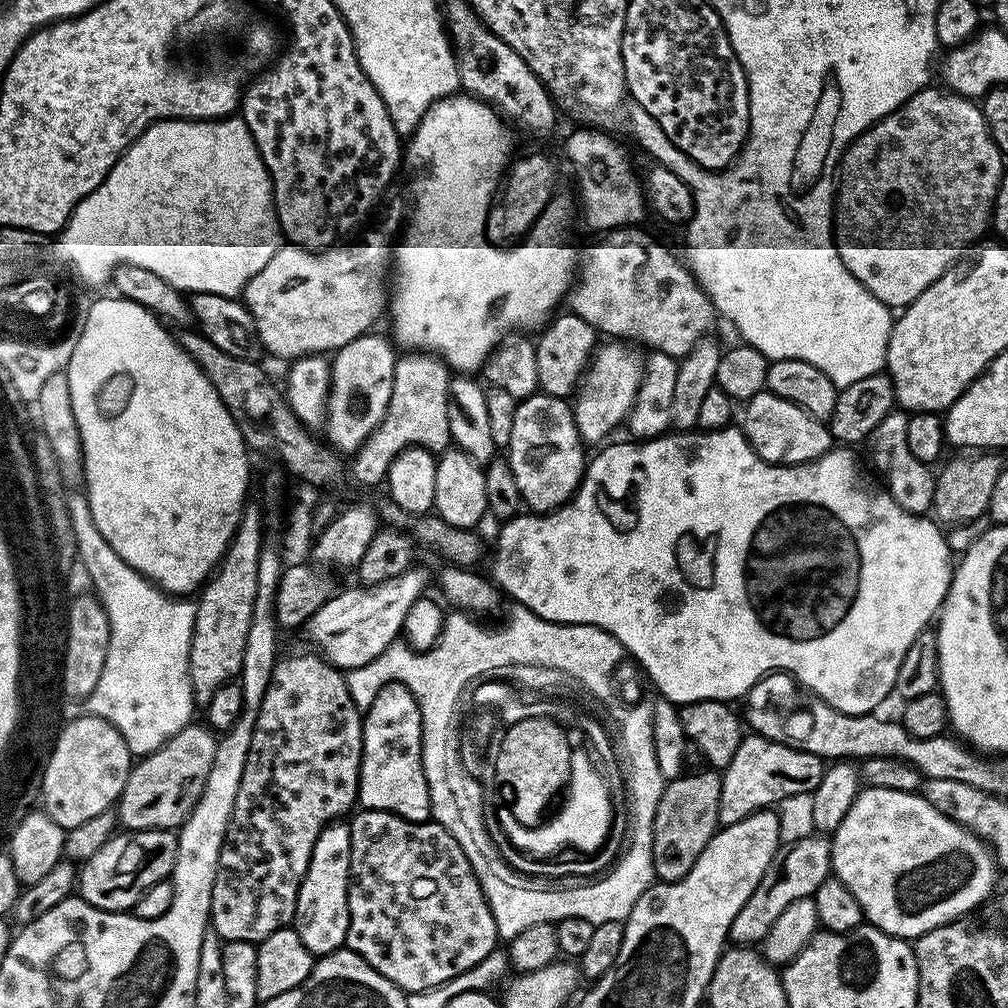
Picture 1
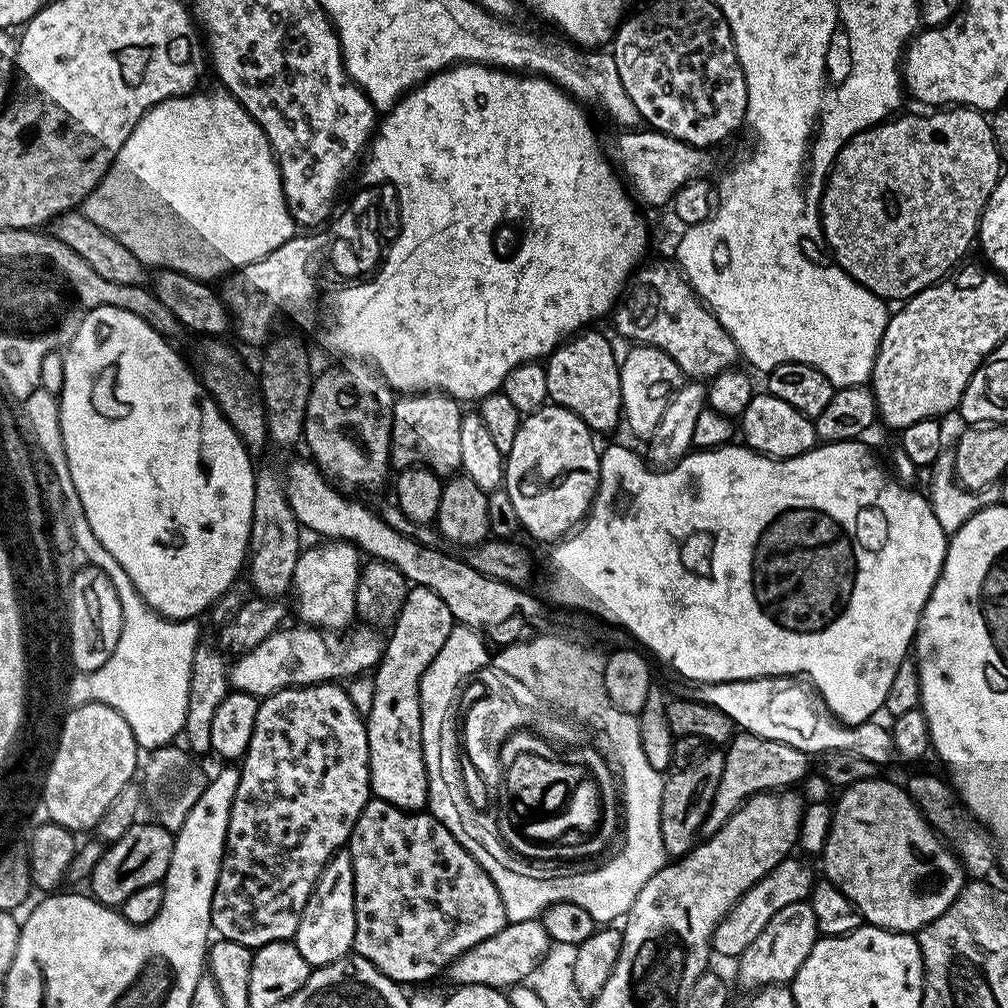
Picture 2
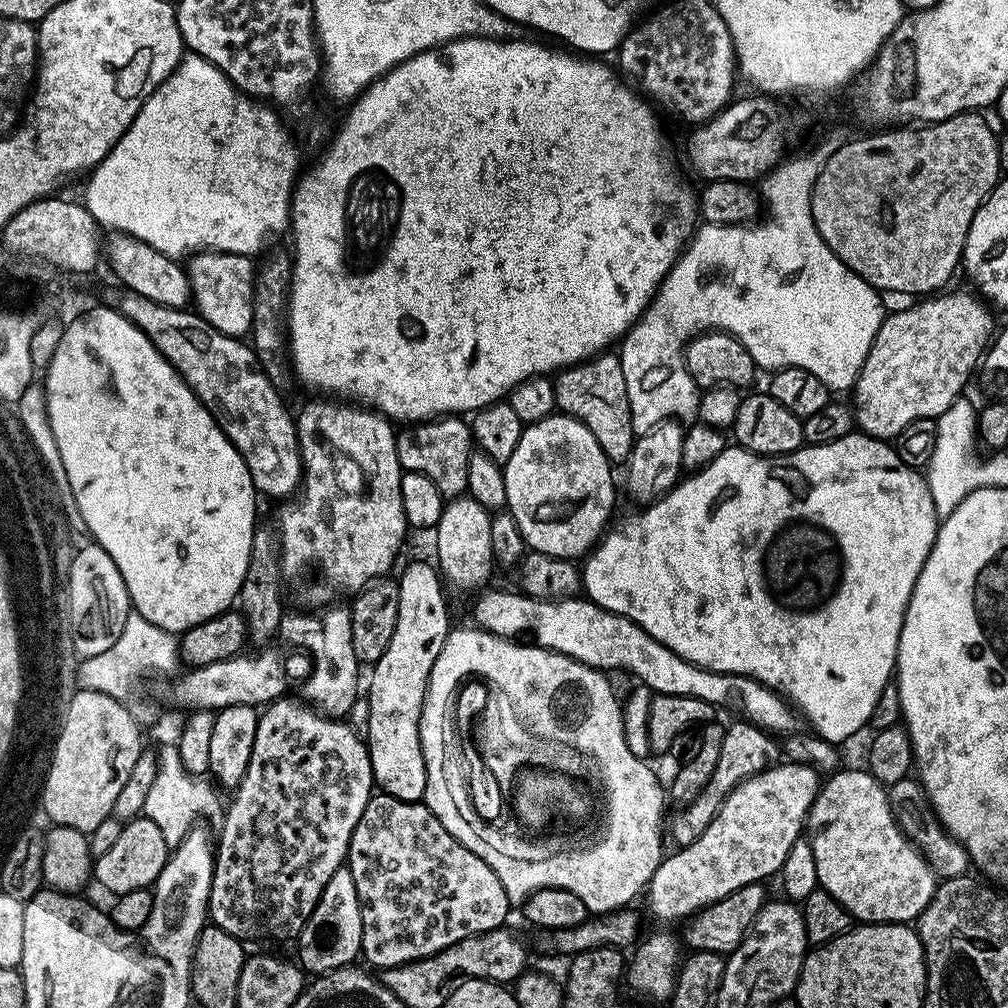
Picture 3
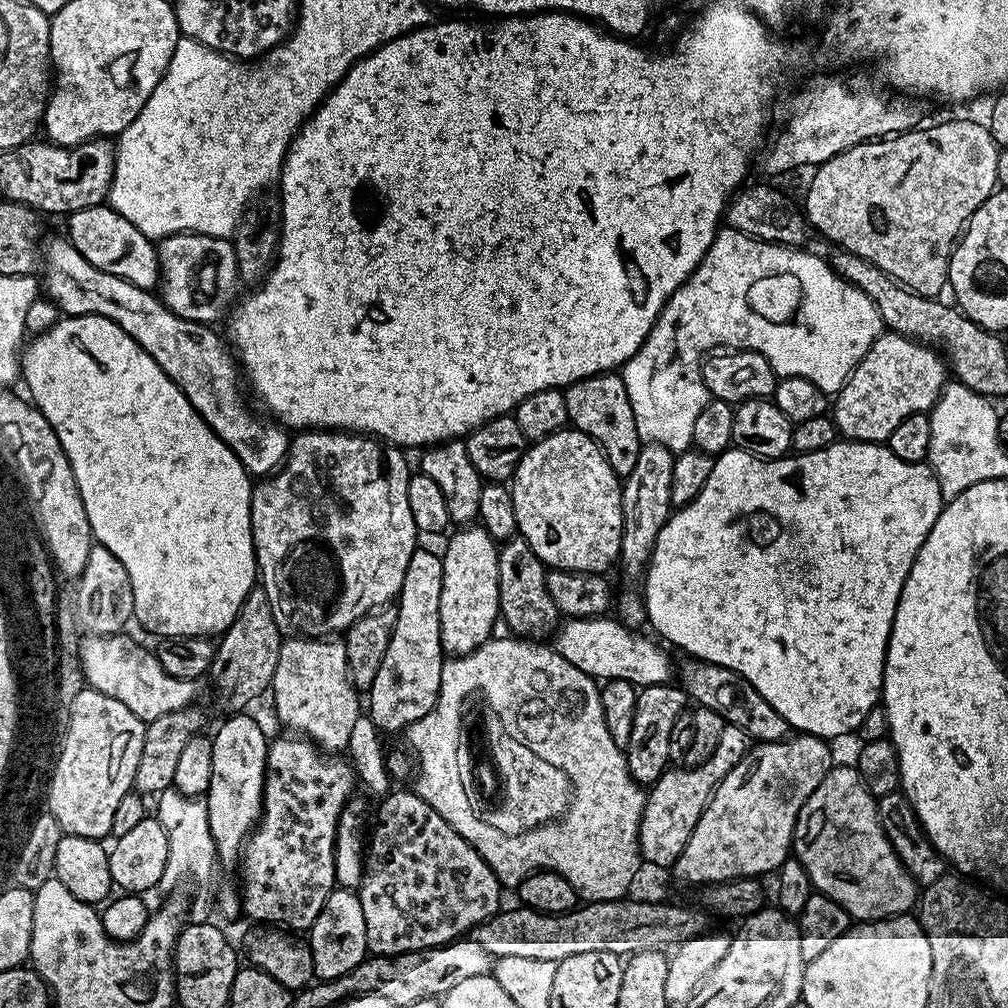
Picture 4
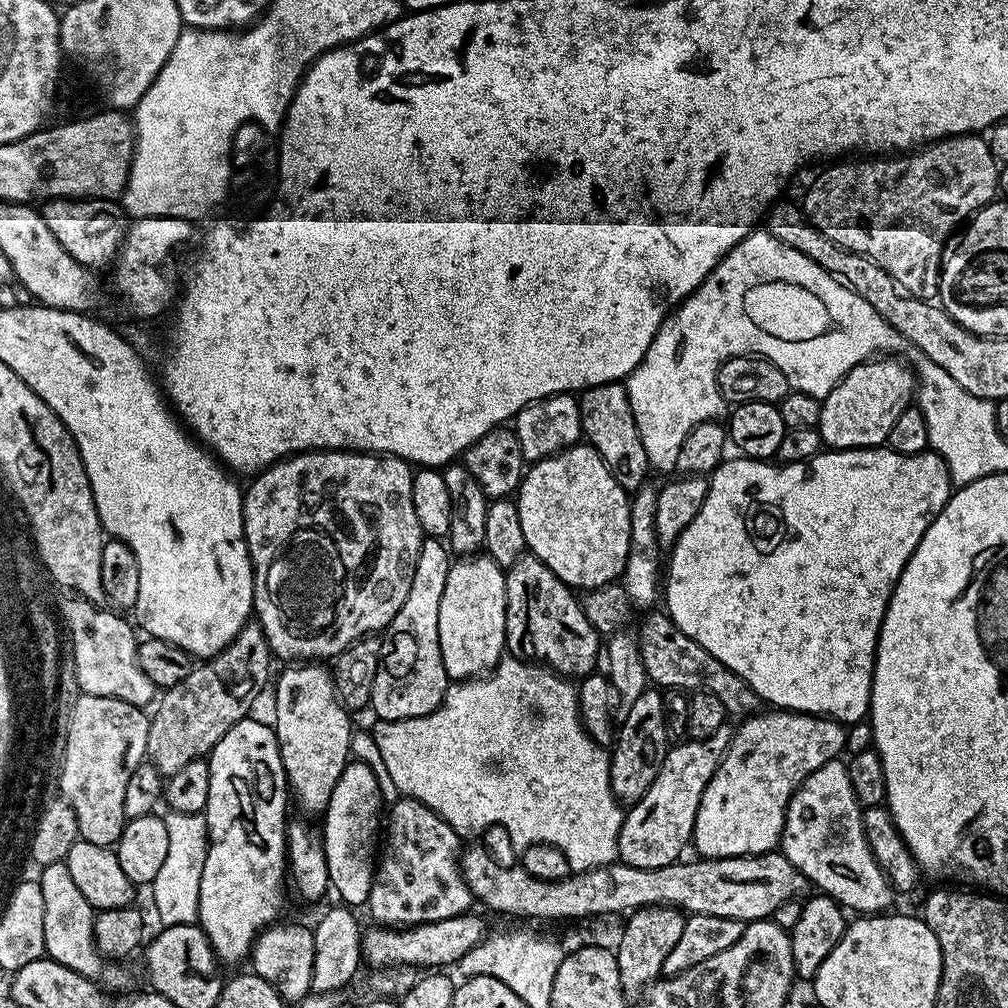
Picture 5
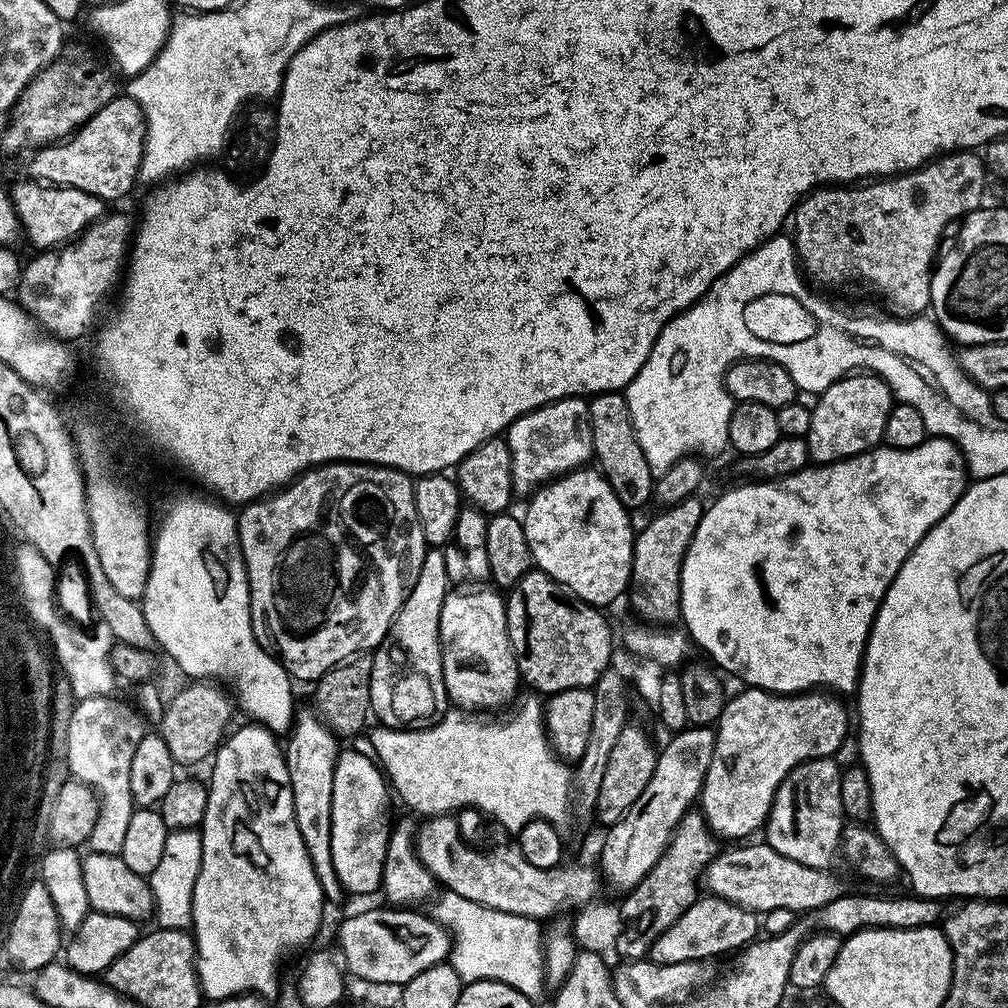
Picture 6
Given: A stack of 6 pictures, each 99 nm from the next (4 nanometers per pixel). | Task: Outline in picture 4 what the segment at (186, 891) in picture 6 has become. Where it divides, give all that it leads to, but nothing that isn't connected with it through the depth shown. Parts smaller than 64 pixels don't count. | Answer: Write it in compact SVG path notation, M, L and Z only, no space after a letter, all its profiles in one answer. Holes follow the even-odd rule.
M170 787L165 790L165 792L159 793L158 799L155 801L156 804L156 812L154 812L154 819L160 823L162 826L162 830L166 830L166 838L168 839L168 853L166 854L166 870L164 871L164 879L162 881L163 887L172 888L175 884L180 884L183 880L189 880L192 883L192 900L190 896L190 903L187 905L186 908L186 916L191 923L194 924L202 924L205 923L209 919L208 916L208 903L213 903L214 900L214 888L212 892L212 875L215 874L216 868L218 869L218 857L216 854L216 847L214 846L214 838L210 834L210 818L208 817L208 806L207 803L203 799L194 797L194 796L187 796L186 794L182 794L181 792L177 792L175 788Z

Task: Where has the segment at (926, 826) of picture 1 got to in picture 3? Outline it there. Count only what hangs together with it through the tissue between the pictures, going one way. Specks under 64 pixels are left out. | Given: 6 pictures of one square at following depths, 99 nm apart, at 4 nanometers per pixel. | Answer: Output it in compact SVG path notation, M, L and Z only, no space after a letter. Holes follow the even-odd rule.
M846 768L831 773L821 783L820 792L808 811L806 839L810 842L810 850L814 850L820 888L829 892L853 918L865 924L919 921L936 892L936 871L894 822L885 785L878 783L866 770Z

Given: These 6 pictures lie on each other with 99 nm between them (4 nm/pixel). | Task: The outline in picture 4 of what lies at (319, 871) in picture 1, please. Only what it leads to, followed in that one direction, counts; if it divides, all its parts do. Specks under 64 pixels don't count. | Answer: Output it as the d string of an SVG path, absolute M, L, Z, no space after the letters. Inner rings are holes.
M337 887L326 898L322 914L313 922L306 939L312 947L314 973L321 981L338 979L342 974L354 970L358 962L369 955L366 942L366 918L362 918L362 902L355 891Z

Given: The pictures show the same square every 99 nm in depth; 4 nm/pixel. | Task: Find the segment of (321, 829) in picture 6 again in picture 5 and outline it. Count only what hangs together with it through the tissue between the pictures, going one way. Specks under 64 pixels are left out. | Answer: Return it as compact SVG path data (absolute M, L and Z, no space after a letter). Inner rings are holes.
M300 662L285 668L288 669L274 680L274 727L278 750L282 754L282 766L288 775L295 803L297 800L304 812L323 814L328 809L330 794L334 794L338 778L342 778L344 768L353 755L353 717L336 696L331 671L323 663Z

